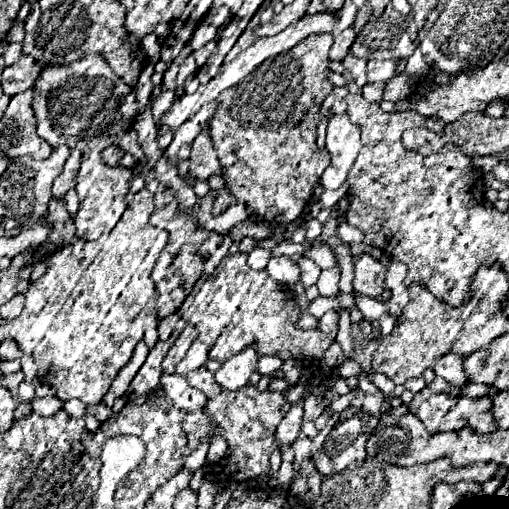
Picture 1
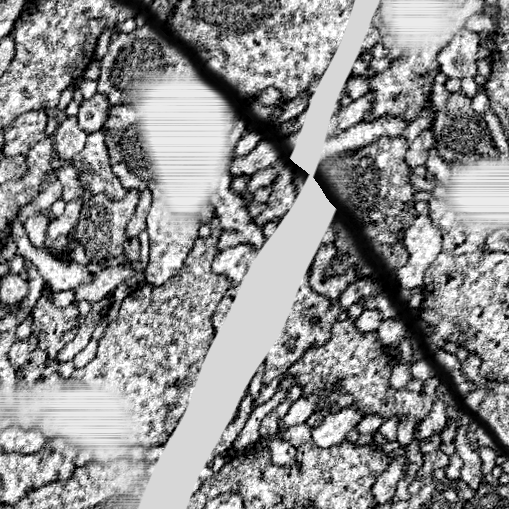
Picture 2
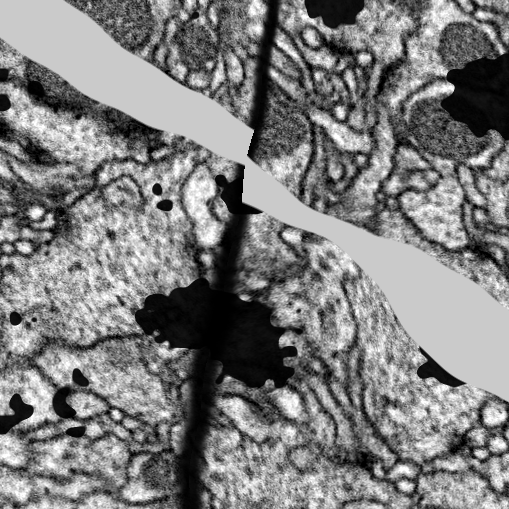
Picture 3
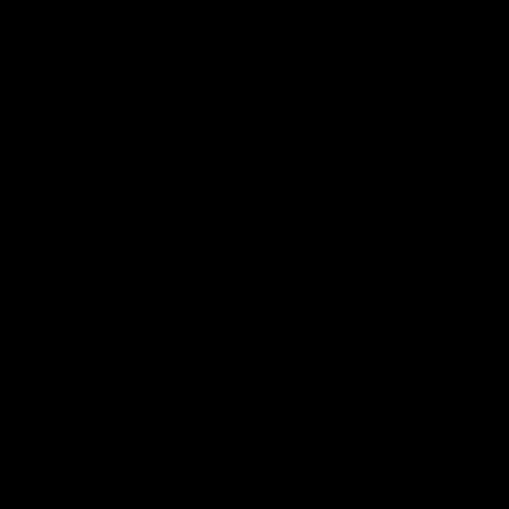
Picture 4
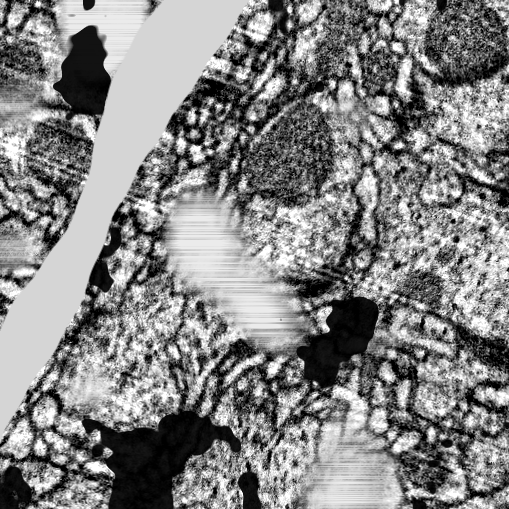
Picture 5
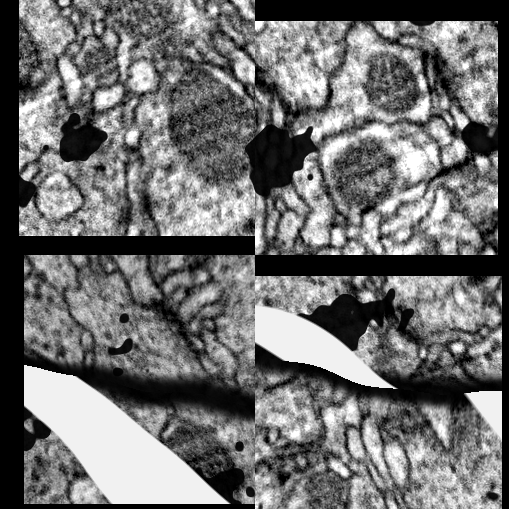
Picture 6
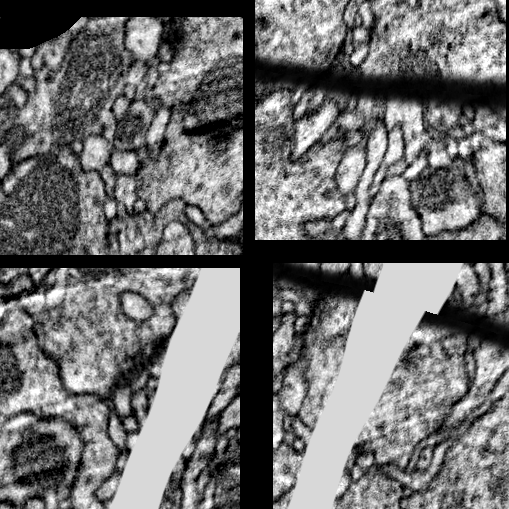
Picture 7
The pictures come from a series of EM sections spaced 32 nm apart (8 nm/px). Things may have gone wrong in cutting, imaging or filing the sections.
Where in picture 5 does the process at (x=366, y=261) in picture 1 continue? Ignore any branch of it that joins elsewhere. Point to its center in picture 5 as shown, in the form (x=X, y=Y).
(x=406, y=326)

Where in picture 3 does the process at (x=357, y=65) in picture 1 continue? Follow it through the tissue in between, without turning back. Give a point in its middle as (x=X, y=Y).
(x=243, y=17)

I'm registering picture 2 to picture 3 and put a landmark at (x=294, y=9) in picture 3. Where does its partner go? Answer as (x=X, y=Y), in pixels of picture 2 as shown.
(x=291, y=71)

